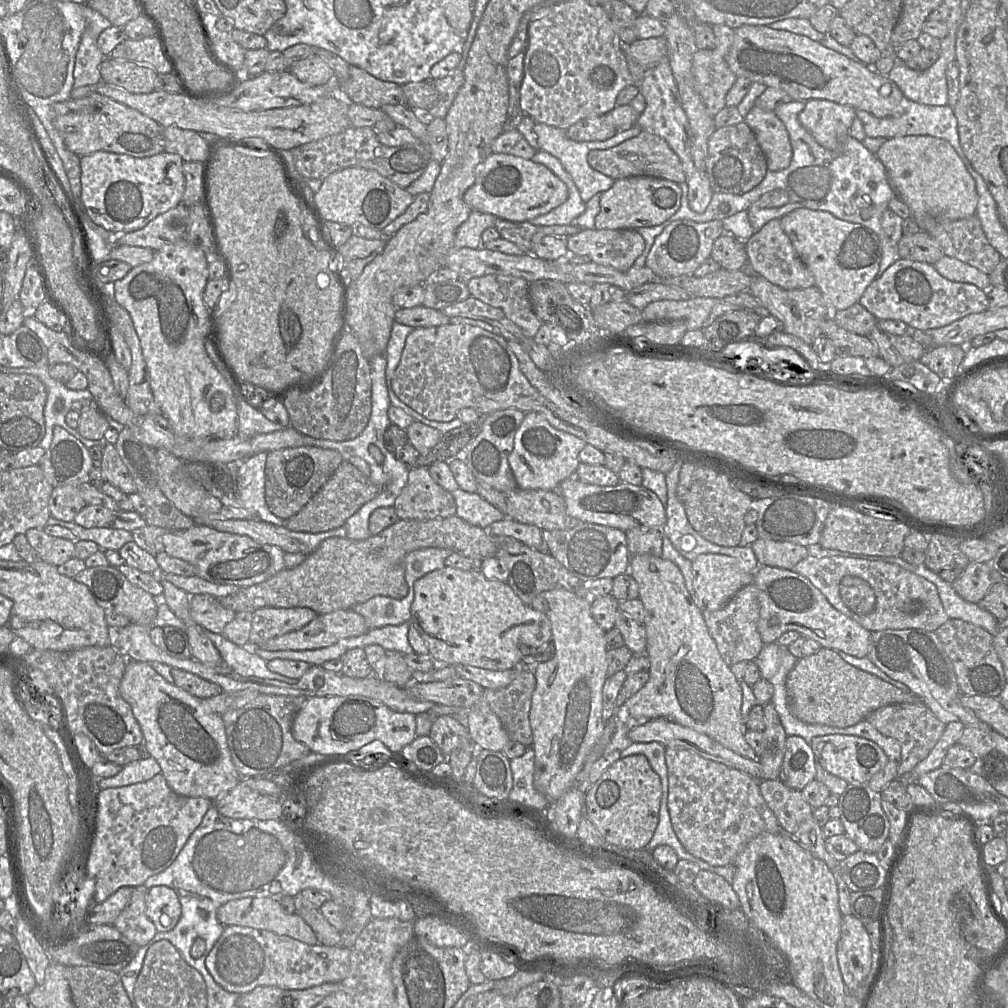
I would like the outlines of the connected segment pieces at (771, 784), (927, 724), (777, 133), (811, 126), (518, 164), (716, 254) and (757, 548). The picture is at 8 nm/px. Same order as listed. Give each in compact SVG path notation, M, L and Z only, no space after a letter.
M779 778L775 780L758 780L758 784L766 804L787 834L793 836L806 819L813 818L813 808L805 801L801 791L787 787Z
M896 703L880 707L870 712L865 720L880 733L895 738L901 746L897 778L909 776L913 768L924 760L942 736L946 724L941 722L924 703Z
M753 106L745 116L766 157L767 170L786 168L792 158L792 146L784 123L774 111Z
M827 99L806 101L799 113L800 124L824 148L841 152L856 117L856 109Z
M491 153L479 166L475 182L466 190L463 199L472 210L489 213L512 222L523 222L547 214L563 204L568 196L566 184L546 166L511 153Z
M723 233L714 241L710 258L723 269L748 269L745 242L738 240L729 233Z
M758 538L751 545L760 566L792 570L809 553L805 546L786 541Z

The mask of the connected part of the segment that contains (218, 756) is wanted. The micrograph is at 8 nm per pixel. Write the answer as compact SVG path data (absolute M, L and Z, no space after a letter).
M128 661L119 691L122 698L131 706L132 713L141 728L147 751L159 763L168 786L176 794L185 797L204 797L214 801L242 780L232 762L221 715L206 711L201 699L174 683L167 682L149 662Z

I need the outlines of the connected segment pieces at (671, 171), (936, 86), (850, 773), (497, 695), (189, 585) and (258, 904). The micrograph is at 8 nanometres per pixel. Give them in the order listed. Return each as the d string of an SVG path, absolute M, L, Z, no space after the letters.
M642 130L638 136L612 148L591 150L587 160L592 168L614 180L632 176L651 176L664 178L678 184L686 181L681 161L666 140L645 130Z
M957 30L949 31L941 40L939 57L930 68L916 71L898 61L887 74L907 99L924 105L948 104L946 67L955 60L956 32Z
M828 734L816 736L810 747L816 761L830 774L849 783L868 783L880 771L889 758L875 742L854 735Z
M523 665L516 668L512 682L501 689L484 689L479 703L485 703L499 718L509 739L532 745L532 730L529 722L532 695L536 679L532 669Z
M158 574L160 581L166 580L184 590L190 596L208 594L215 598L223 598L237 593L241 588L235 585L219 585L206 581L199 576L180 576L175 574Z
M246 897L228 901L218 908L217 919L224 926L266 930L308 945L318 943L316 934L301 916L284 913L279 901L267 897Z

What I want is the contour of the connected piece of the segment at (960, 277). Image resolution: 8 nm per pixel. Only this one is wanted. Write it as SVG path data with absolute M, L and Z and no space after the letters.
M943 255L933 266L948 280L973 284L984 291L991 286L988 274L956 258Z

